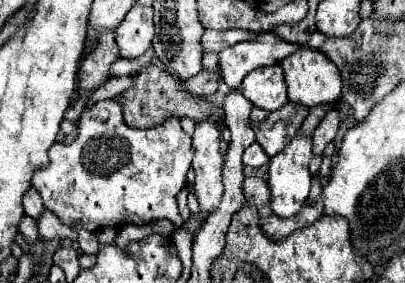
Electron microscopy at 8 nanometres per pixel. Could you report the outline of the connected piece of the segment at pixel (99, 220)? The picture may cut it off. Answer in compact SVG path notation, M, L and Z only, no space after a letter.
M122 97L104 99L92 107L84 107L78 119L78 135L70 145L54 143L50 149L48 169L38 169L32 179L32 187L40 193L44 207L52 211L64 225L74 227L80 223L86 231L116 225L144 225L156 219L168 219L176 227L184 223L180 217L176 195L186 187L186 171L190 169L194 155L192 137L184 133L178 117L170 117L164 123L150 129L132 129L122 119Z

